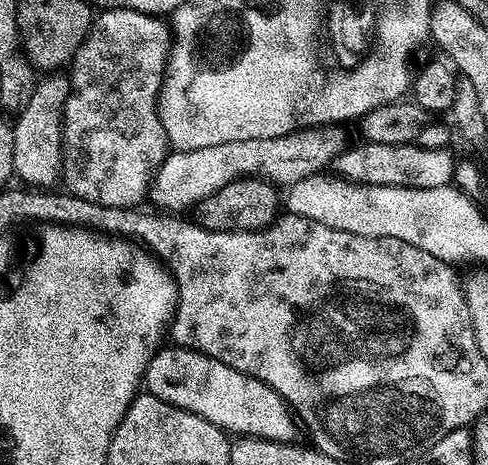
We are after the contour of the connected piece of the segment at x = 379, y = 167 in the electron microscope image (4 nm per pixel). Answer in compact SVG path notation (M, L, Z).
M370 143L347 147L336 160L335 171L345 179L372 185L436 189L447 187L455 177L456 158L447 147L428 148L417 143Z

